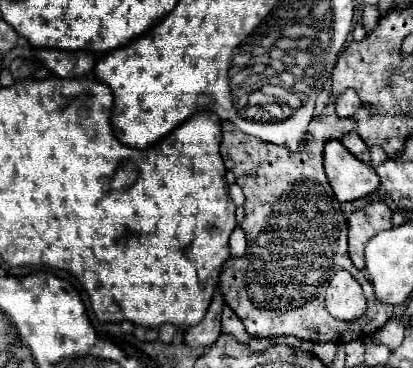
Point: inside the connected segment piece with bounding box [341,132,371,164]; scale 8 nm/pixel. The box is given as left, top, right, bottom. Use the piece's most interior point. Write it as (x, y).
(352, 142)

